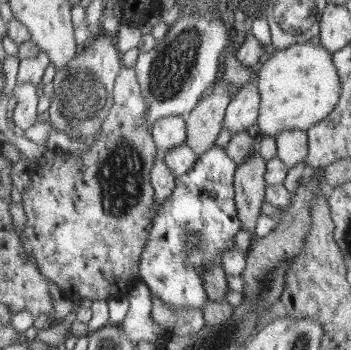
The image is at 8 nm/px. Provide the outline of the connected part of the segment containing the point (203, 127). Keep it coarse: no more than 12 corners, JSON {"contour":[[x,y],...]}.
{"contour":[[216,83],[185,116],[186,144],[207,152],[231,94]]}

